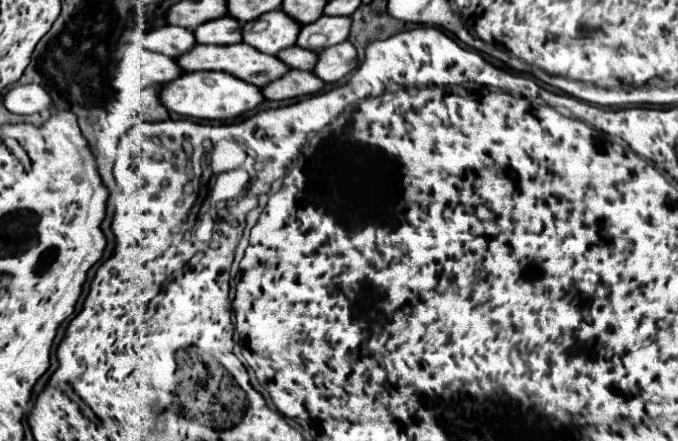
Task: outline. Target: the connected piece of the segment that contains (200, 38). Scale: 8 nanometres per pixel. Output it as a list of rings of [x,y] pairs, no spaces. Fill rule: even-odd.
[[[223,17],[211,23],[203,23],[195,29],[195,41],[203,45],[233,45],[241,43],[241,23]]]

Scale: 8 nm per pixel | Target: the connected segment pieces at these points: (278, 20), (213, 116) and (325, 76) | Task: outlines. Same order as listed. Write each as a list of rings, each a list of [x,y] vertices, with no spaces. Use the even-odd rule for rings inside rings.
[[[275,9],[243,25],[243,43],[267,55],[277,55],[281,49],[295,45],[299,27],[301,25],[287,17],[281,9]]]
[[[195,71],[195,73],[183,73],[179,79],[173,79],[171,83],[163,85],[159,93],[159,101],[167,111],[183,117],[227,121],[255,109],[265,99],[259,87],[235,79],[233,75],[223,75],[223,71]]]
[[[343,41],[339,45],[319,51],[313,75],[321,77],[325,83],[337,83],[343,77],[347,77],[355,67],[357,67],[357,51],[353,45]]]

